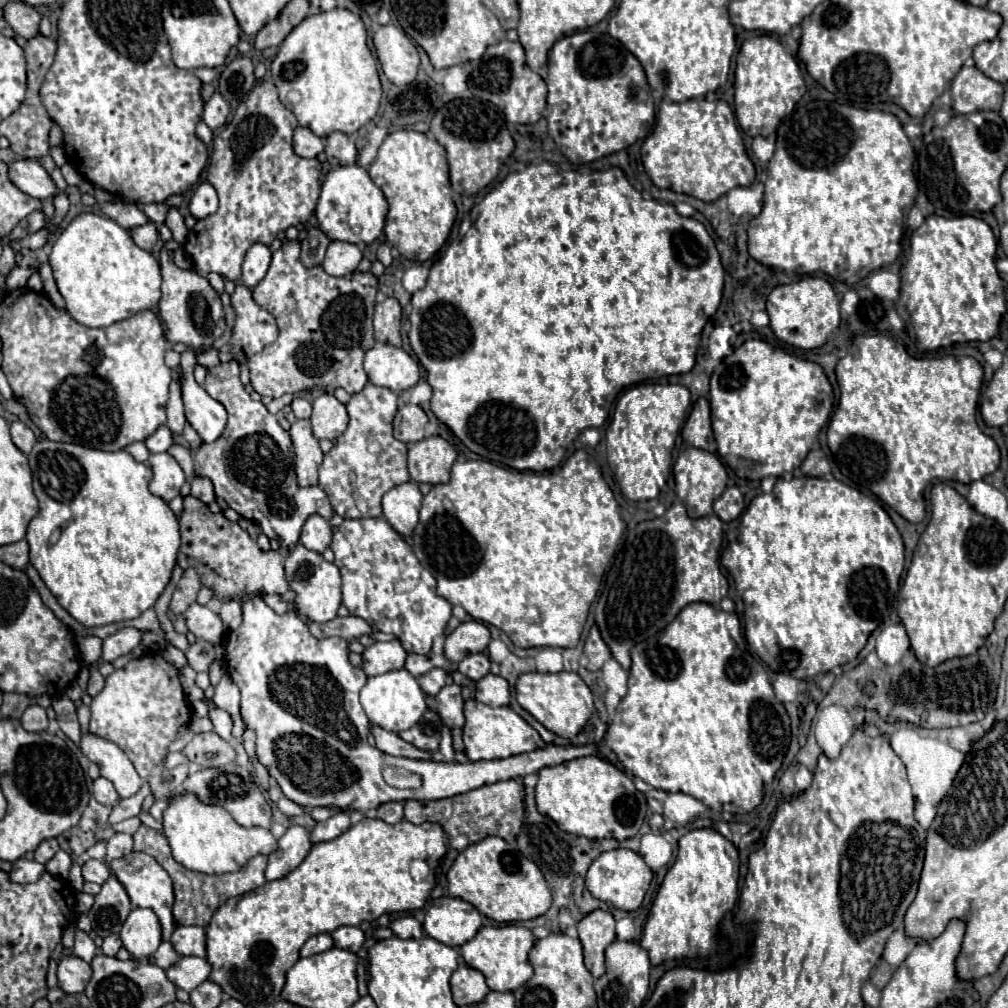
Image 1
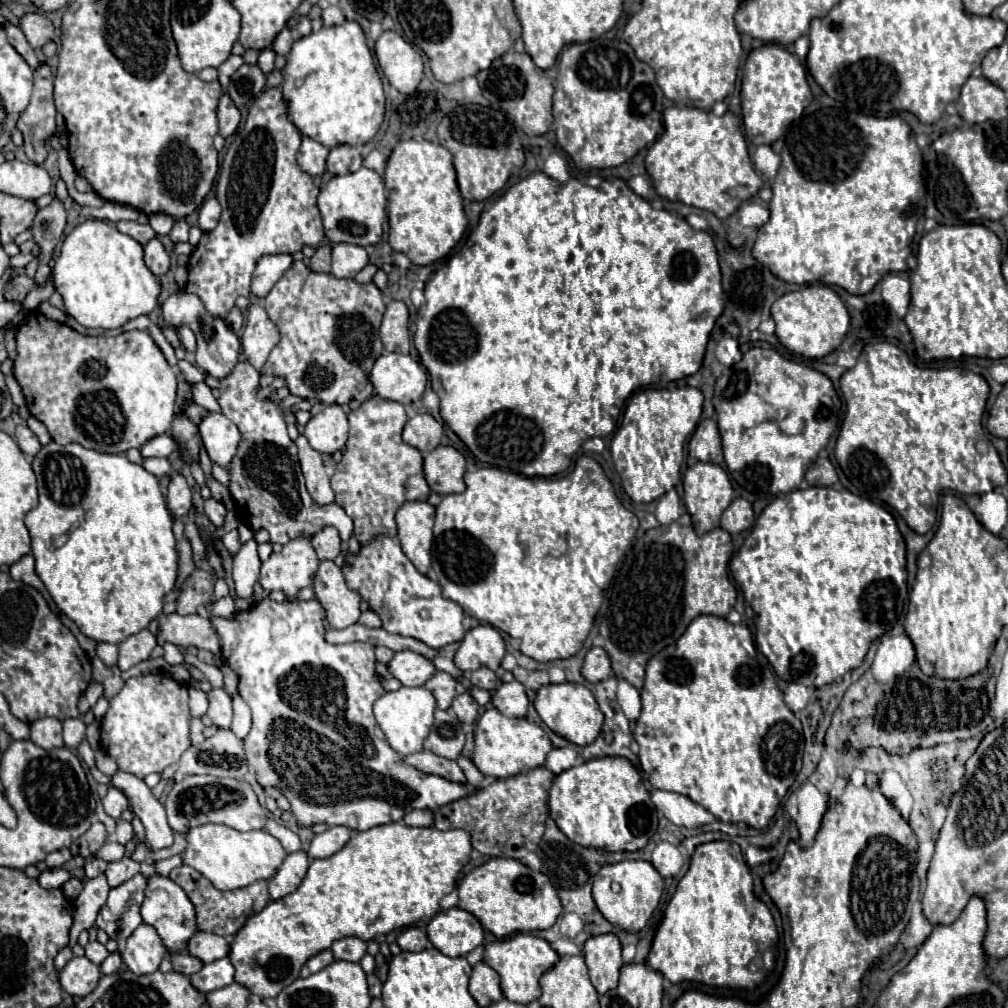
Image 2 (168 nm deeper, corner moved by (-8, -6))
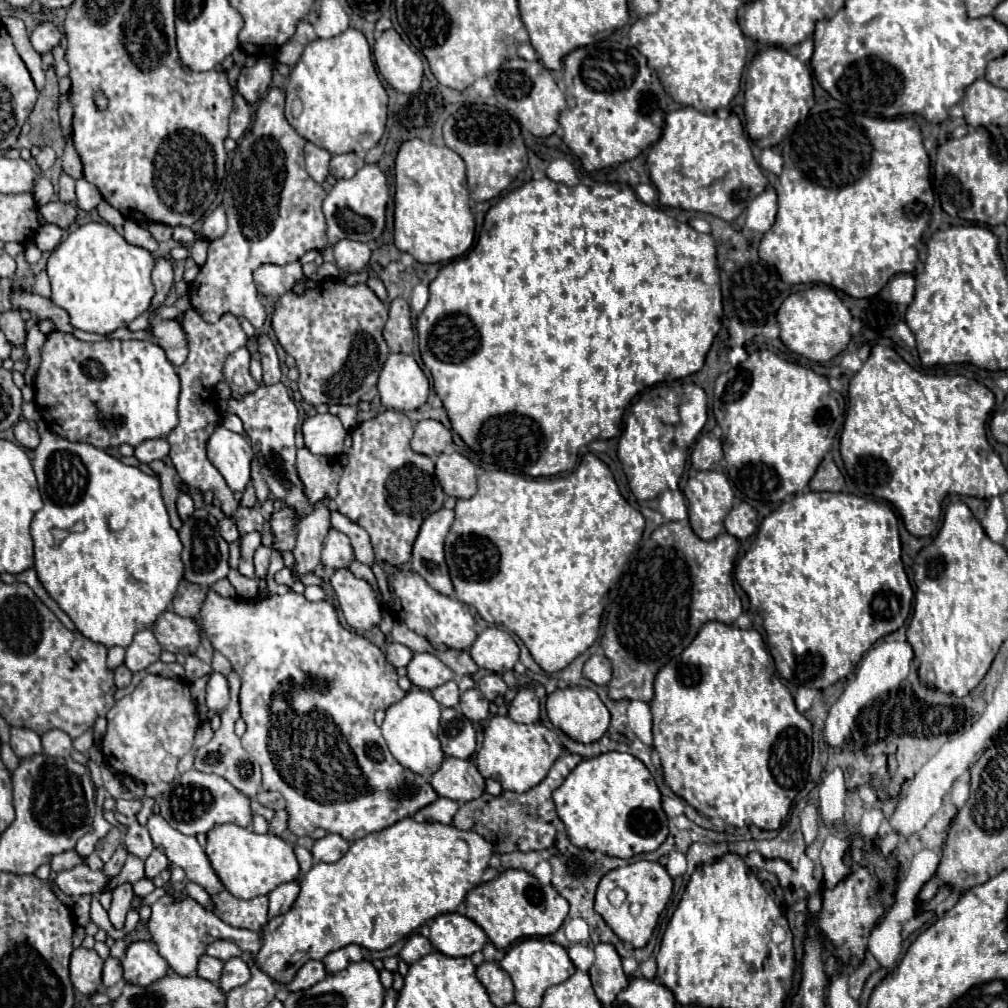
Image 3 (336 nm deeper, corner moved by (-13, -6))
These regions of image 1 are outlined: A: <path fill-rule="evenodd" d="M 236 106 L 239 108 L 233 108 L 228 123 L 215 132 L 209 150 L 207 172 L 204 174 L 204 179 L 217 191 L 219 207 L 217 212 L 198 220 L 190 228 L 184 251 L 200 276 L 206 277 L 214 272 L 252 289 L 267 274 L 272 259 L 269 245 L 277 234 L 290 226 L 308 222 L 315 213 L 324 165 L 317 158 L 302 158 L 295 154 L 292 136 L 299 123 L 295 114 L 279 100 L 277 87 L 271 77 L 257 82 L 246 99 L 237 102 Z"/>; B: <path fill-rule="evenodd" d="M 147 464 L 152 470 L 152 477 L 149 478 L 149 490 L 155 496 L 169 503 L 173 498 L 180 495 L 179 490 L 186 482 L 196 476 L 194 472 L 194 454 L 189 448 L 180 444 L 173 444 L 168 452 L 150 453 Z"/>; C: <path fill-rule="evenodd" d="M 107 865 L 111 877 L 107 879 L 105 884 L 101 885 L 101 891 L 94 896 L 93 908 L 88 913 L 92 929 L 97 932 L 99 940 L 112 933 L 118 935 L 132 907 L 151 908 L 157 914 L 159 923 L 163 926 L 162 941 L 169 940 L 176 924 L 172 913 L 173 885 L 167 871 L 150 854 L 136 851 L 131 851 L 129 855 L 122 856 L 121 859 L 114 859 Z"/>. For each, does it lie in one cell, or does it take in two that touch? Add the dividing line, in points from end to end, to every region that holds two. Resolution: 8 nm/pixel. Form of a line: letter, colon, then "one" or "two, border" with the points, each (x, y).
A: two, border (268, 246), (265, 243), (257, 242), (245, 253), (241, 264), (239, 281)
B: two, border (168, 453), (173, 456), (180, 466), (186, 479)
C: two, border (111, 875), (114, 875), (122, 885), (132, 906)

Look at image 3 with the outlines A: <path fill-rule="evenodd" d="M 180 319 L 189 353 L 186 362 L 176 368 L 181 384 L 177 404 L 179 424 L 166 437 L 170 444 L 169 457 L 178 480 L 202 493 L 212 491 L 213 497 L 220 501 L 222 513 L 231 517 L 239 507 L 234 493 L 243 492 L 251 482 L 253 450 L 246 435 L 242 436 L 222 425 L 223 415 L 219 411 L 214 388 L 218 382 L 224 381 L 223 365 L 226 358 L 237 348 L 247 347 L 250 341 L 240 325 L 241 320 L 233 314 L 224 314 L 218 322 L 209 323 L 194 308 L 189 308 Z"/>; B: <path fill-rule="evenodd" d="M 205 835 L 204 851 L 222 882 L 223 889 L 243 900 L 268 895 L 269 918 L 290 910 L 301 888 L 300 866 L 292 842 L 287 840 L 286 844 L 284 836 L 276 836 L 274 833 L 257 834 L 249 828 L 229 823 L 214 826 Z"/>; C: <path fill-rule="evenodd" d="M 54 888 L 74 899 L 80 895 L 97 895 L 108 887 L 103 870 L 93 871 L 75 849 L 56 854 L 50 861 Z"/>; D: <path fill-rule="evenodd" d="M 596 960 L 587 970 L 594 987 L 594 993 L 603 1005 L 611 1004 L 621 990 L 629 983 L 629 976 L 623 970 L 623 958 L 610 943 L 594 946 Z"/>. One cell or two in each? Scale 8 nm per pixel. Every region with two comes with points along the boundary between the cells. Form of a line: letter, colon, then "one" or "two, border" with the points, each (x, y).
A: two, border (221, 423), (207, 439), (206, 455), (234, 492)
B: two, border (300, 877), (298, 876), (290, 881), (280, 883), (267, 894)
C: two, border (84, 862), (69, 868), (54, 874)
D: one

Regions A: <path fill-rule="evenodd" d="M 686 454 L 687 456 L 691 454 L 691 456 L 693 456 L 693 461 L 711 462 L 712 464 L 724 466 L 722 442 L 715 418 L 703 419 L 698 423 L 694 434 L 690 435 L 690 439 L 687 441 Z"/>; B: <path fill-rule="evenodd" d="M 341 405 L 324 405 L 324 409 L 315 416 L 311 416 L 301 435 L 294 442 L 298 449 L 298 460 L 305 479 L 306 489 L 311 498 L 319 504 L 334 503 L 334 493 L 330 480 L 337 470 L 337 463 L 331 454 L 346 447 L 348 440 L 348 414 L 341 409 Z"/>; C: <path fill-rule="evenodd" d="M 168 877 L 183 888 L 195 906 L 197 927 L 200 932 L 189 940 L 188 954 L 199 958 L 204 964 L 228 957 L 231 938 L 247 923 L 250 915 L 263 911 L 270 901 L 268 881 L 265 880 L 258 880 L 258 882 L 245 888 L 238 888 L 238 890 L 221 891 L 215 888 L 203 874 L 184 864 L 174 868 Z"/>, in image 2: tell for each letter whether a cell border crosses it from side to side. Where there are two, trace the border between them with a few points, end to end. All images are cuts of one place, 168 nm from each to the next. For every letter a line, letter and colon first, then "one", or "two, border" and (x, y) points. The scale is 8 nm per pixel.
A: one
B: two, border (301, 433), (314, 449), (330, 455)
C: two, border (200, 931), (211, 931), (225, 936), (229, 940)

